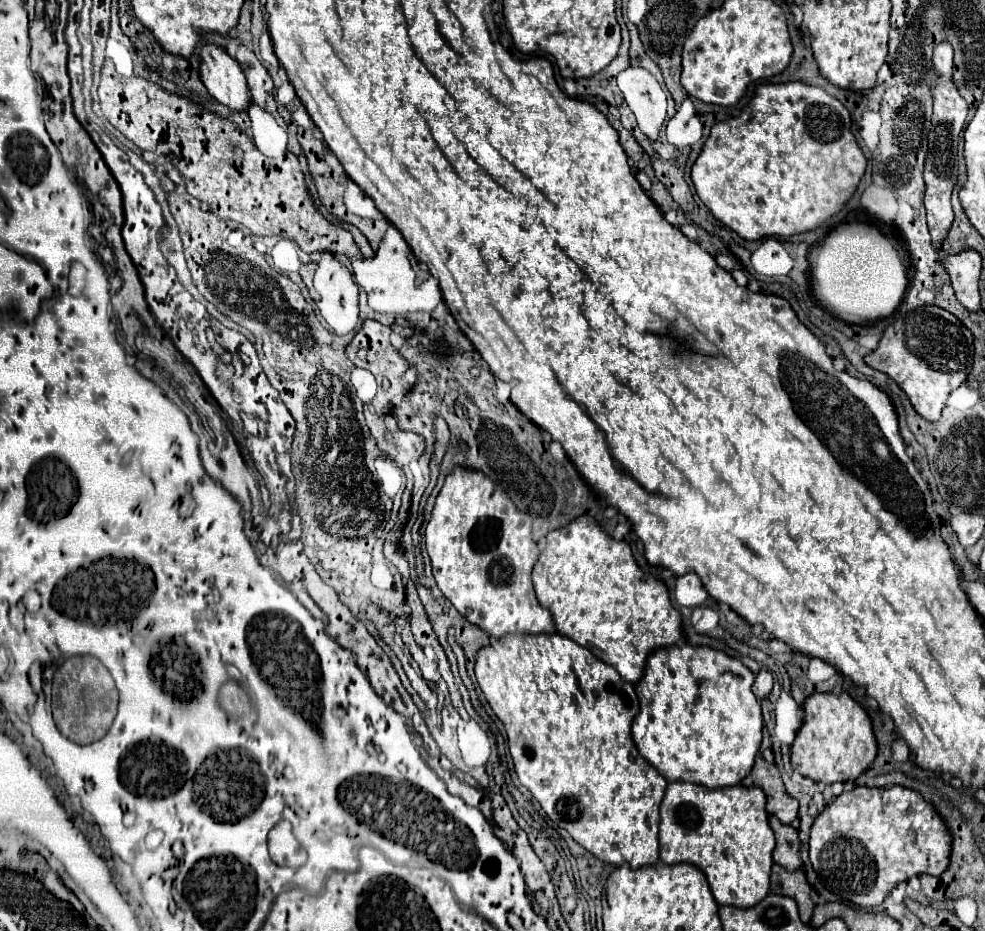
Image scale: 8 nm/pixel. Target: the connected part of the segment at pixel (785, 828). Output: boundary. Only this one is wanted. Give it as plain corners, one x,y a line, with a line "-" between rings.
769,817
769,825
775,833
775,851
773,861
783,865
787,871
795,871
801,867
799,859
799,837
791,825
783,825
777,817

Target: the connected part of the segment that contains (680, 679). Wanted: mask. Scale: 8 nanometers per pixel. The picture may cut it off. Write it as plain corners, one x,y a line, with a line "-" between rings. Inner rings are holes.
681,643
653,651
647,659
643,679
635,683
639,713
635,715
635,721
631,725
631,735
639,753
669,783
691,781
709,789
737,785
751,771
761,745
763,717
761,705
751,691
753,681
755,675
741,661
709,647
691,647
687,643

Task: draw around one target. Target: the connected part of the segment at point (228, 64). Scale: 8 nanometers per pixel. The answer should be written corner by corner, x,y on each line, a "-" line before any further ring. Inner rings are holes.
203,45
199,53
203,57
201,81
209,95
221,105
227,105
231,111
247,111
251,95
239,63
215,45

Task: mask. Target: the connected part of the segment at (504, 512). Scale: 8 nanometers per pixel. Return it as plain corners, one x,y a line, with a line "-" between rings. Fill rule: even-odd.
453,467
449,471
425,529
425,543
441,593
461,615
489,633
489,637
497,639
507,633
555,633
553,617
539,605
531,585
531,569
539,557
537,543
531,537
531,517
521,513
507,493
487,475
469,467

